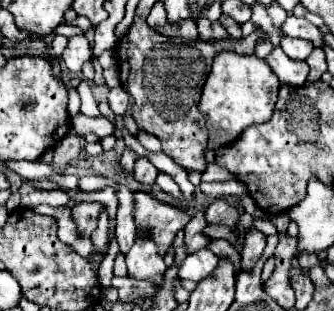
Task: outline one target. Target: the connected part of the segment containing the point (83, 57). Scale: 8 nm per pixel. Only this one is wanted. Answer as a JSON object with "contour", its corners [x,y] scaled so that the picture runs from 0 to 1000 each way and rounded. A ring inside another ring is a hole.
{"contour":[[[254,113],[213,119],[195,164],[189,164],[189,177],[183,177],[183,190],[195,196],[195,209],[213,235],[243,235],[249,203],[278,190],[278,164],[272,164],[272,145],[254,125]]]}

